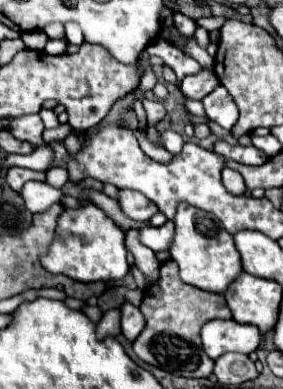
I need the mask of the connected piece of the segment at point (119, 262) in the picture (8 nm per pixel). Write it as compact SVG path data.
M93 204L77 210L67 208L59 218L55 240L47 256L41 258L41 264L53 274L65 274L77 282L117 282L129 272L123 230Z

